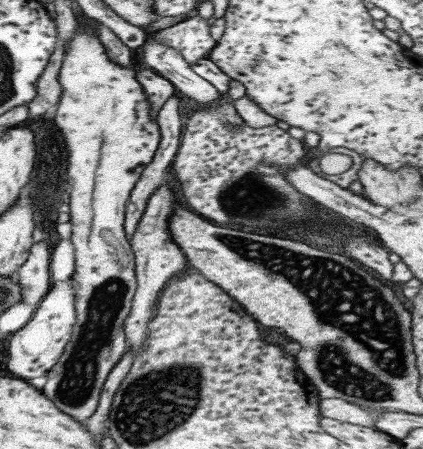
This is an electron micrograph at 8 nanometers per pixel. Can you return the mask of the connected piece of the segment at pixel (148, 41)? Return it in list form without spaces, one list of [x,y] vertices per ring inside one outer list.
[[[145,31],[143,47],[143,63],[157,74],[173,84],[183,95],[193,99],[201,106],[211,106],[224,97],[205,79],[195,75],[183,61],[179,50],[153,40],[151,31]]]

